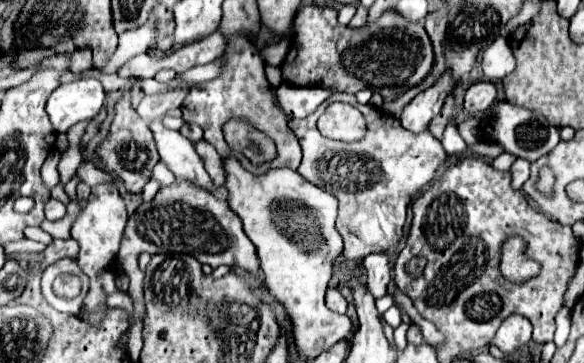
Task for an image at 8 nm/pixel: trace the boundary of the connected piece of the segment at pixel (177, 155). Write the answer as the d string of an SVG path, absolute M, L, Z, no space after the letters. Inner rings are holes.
M152 119L148 127L154 133L160 159L168 165L168 169L176 175L176 179L190 179L206 189L212 187L212 179L208 177L204 163L190 139L186 139L178 131L166 129L160 119Z

